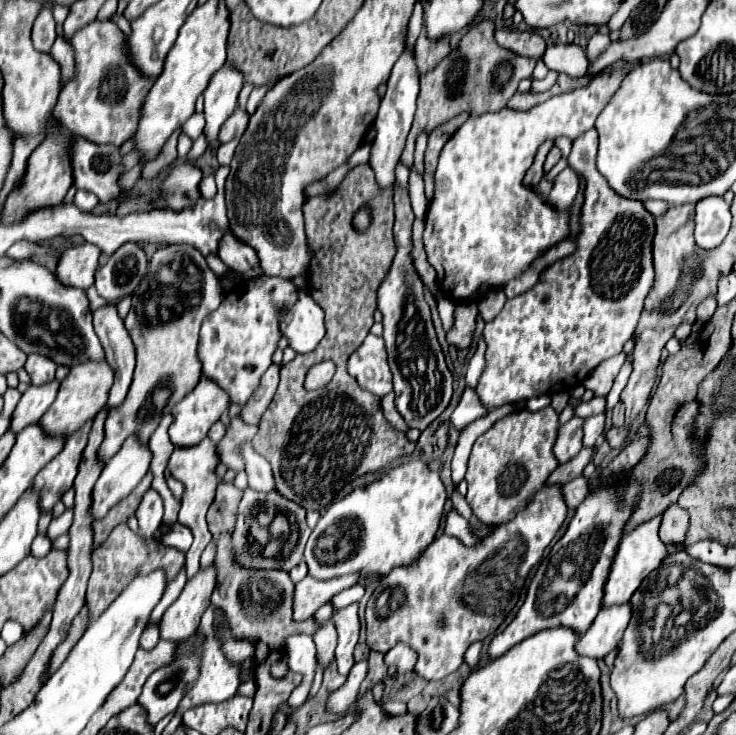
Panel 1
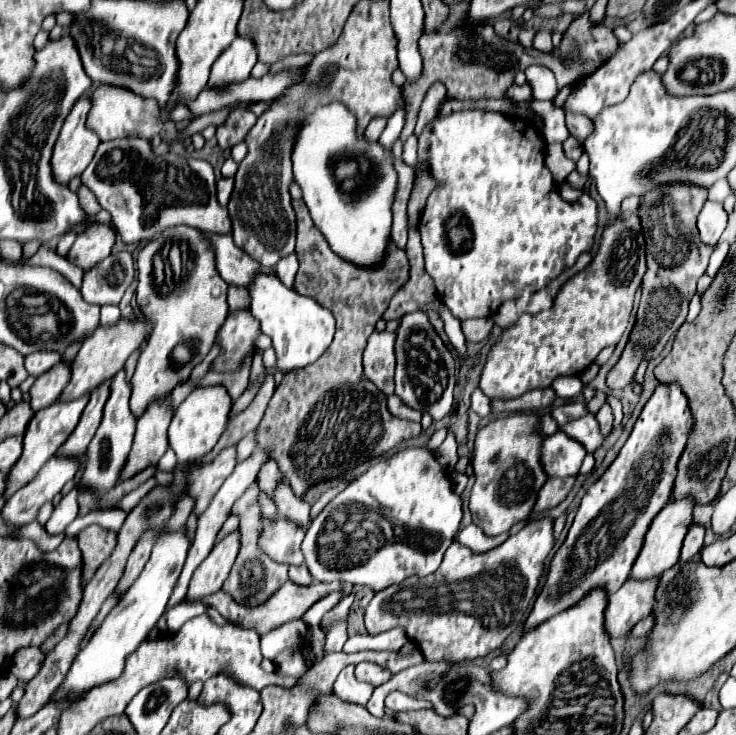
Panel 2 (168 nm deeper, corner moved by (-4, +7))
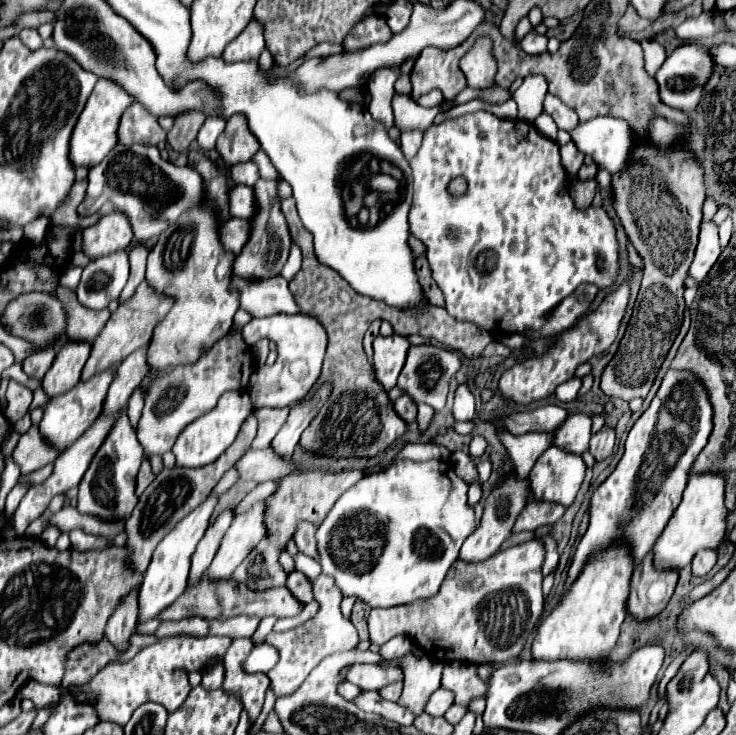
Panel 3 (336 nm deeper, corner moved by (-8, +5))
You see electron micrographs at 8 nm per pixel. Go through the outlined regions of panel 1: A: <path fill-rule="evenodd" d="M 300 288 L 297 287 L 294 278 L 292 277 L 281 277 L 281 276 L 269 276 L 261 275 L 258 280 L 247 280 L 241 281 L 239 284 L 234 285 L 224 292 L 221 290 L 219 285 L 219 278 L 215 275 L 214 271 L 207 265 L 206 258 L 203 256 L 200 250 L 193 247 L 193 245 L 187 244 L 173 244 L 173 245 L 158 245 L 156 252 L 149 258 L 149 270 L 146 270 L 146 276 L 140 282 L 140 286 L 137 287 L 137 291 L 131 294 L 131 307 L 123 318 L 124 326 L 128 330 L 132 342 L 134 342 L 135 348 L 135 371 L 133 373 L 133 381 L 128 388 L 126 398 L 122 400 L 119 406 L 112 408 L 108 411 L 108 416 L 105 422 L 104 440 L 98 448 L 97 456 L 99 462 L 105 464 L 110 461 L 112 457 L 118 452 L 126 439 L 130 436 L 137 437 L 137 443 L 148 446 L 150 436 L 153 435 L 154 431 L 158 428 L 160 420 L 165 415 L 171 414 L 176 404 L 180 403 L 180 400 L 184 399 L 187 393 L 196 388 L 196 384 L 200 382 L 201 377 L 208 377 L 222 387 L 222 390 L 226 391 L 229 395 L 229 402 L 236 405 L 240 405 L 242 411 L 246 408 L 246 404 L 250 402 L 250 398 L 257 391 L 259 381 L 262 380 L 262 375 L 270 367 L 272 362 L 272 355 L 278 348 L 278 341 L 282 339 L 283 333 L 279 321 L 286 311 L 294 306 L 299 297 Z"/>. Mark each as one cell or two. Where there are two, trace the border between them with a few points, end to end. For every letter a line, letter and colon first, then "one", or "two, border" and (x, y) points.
A: two, border (224, 292), (217, 307), (201, 322), (196, 355), (201, 363), (201, 373), (203, 375)

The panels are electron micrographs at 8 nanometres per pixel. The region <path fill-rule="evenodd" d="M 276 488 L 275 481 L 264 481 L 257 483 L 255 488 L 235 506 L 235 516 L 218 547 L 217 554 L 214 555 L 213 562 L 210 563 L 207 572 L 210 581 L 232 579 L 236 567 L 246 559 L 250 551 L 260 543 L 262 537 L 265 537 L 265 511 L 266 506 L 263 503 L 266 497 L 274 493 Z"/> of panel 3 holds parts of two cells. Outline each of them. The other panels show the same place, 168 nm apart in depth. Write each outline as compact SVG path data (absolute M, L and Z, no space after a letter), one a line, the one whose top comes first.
M264 481L257 483L255 488L235 506L235 515L242 515L254 503L263 502L266 497L274 493L276 488L275 481Z
M259 502L251 505L242 515L234 516L205 573L210 581L232 579L236 567L265 537L265 511L265 503Z

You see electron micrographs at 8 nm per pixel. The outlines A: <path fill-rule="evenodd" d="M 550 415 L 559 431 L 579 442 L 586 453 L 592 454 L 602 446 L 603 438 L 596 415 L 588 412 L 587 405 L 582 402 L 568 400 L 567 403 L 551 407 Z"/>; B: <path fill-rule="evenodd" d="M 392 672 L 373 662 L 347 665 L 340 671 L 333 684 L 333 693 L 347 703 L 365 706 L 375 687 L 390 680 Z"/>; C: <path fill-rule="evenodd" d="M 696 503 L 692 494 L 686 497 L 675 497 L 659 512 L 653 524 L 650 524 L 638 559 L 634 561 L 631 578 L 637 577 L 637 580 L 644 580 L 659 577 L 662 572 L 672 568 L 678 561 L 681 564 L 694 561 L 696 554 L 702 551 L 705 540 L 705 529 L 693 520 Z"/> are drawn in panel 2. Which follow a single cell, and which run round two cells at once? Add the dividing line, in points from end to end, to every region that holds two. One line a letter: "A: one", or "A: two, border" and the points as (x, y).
A: two, border (587, 412), (570, 419), (559, 427)
B: two, border (355, 665), (355, 677), (361, 682), (370, 683), (374, 687)
C: two, border (693, 522), (683, 539), (679, 560)

